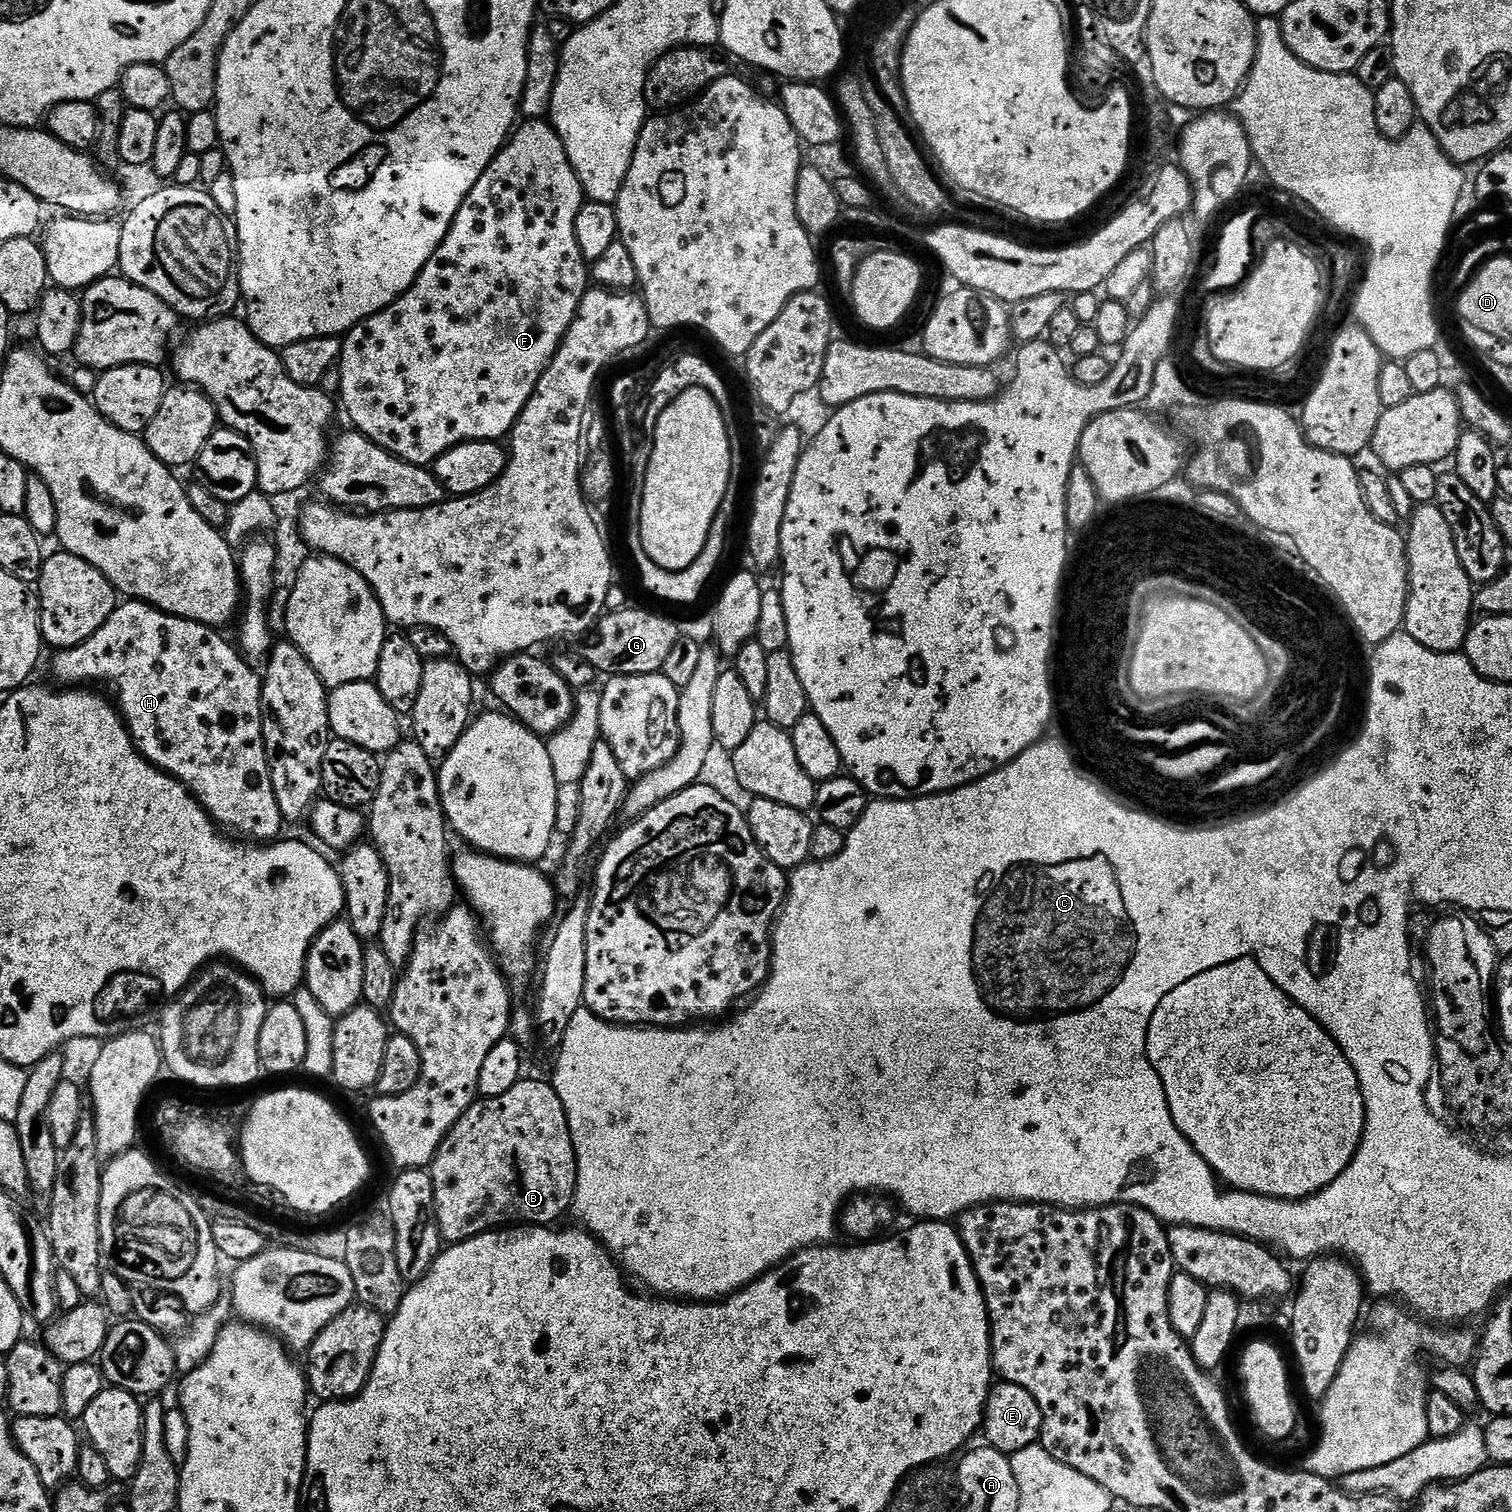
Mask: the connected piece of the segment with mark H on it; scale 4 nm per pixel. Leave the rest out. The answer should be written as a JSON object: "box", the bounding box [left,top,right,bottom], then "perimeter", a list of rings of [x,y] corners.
{"box":[52,599,286,842],"perimeter":[[[129,599],[112,611],[108,621],[89,640],[73,648],[61,648],[53,655],[56,657],[52,660],[52,676],[57,680],[53,681],[60,686],[88,686],[91,685],[91,680],[96,684],[102,683],[103,680],[109,680],[116,687],[117,697],[115,696],[115,699],[118,701],[120,715],[123,716],[125,724],[128,725],[128,732],[132,735],[133,742],[136,743],[136,749],[155,768],[160,768],[188,787],[188,791],[208,811],[208,815],[216,821],[217,825],[223,826],[225,829],[233,828],[234,831],[244,835],[241,837],[251,838],[256,842],[272,842],[281,835],[280,827],[285,827],[286,822],[278,810],[278,798],[274,798],[274,782],[270,778],[270,766],[264,745],[264,707],[260,701],[262,676],[259,671],[255,672],[248,665],[251,663],[241,655],[233,641],[231,644],[226,637],[220,635],[224,634],[207,624],[200,624],[197,620],[171,616],[169,612],[162,612],[159,608],[152,607],[151,604]]]}

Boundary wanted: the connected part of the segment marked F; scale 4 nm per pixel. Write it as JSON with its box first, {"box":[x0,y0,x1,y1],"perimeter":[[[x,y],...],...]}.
{"box":[338,118,590,466],"perimeter":[[[544,118],[529,119],[521,123],[513,131],[508,143],[490,162],[490,166],[486,166],[482,178],[474,182],[474,190],[470,190],[466,202],[462,202],[458,214],[452,219],[446,238],[438,246],[430,262],[426,262],[426,266],[408,291],[378,314],[353,326],[343,337],[338,361],[342,374],[338,400],[342,408],[344,403],[344,408],[352,419],[351,427],[366,438],[370,438],[370,442],[382,446],[382,450],[386,450],[390,455],[421,466],[435,465],[436,460],[442,458],[442,454],[446,454],[446,450],[464,444],[467,440],[503,441],[515,428],[516,419],[523,414],[524,407],[530,402],[566,330],[574,322],[584,293],[590,287],[590,268],[582,250],[578,250],[578,238],[574,234],[578,210],[585,202],[586,197],[578,182],[578,174],[574,174],[574,166],[570,166],[570,158],[566,154],[562,138],[558,138],[551,123]]]}

